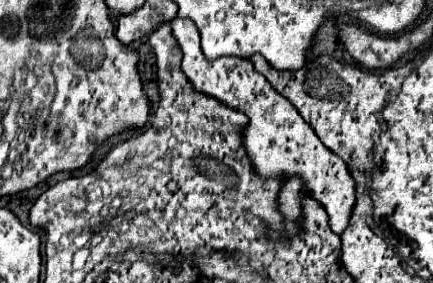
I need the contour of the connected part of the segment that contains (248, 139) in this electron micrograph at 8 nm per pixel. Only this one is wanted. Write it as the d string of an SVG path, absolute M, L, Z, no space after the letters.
M175 18L171 22L173 36L183 50L181 70L195 86L195 90L217 98L221 104L247 114L249 124L241 130L241 140L251 160L253 170L263 178L281 178L281 192L277 196L279 212L285 222L287 234L297 234L303 228L303 190L309 190L309 198L317 200L329 214L335 234L341 234L349 226L349 216L355 204L355 180L349 166L325 146L321 146L319 136L301 118L297 108L285 100L271 84L261 76L249 58L225 56L217 60L207 60L201 52L199 32L191 20Z

